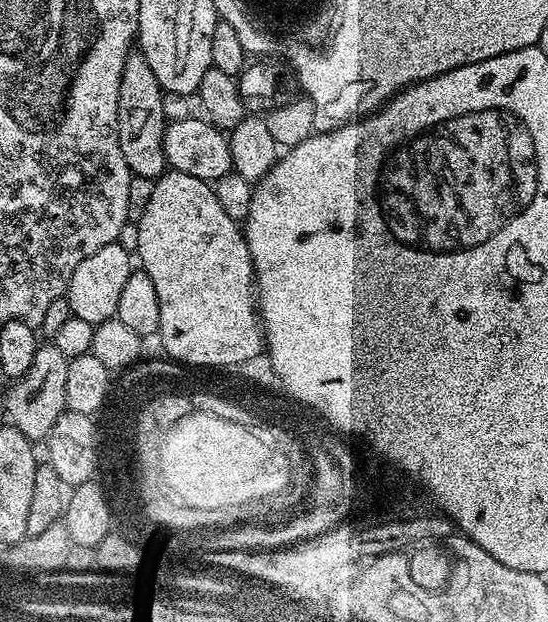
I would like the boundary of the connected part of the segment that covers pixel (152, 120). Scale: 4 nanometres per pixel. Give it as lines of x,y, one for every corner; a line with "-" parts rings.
141,50
131,51
124,62
124,74
120,76
120,106
118,107
118,137
120,151
124,153
124,162
128,162
131,173
149,180
157,180
167,171
164,154
164,134
168,123
166,116
167,97
162,91
156,74
152,74
152,66
148,66
148,58
144,58

